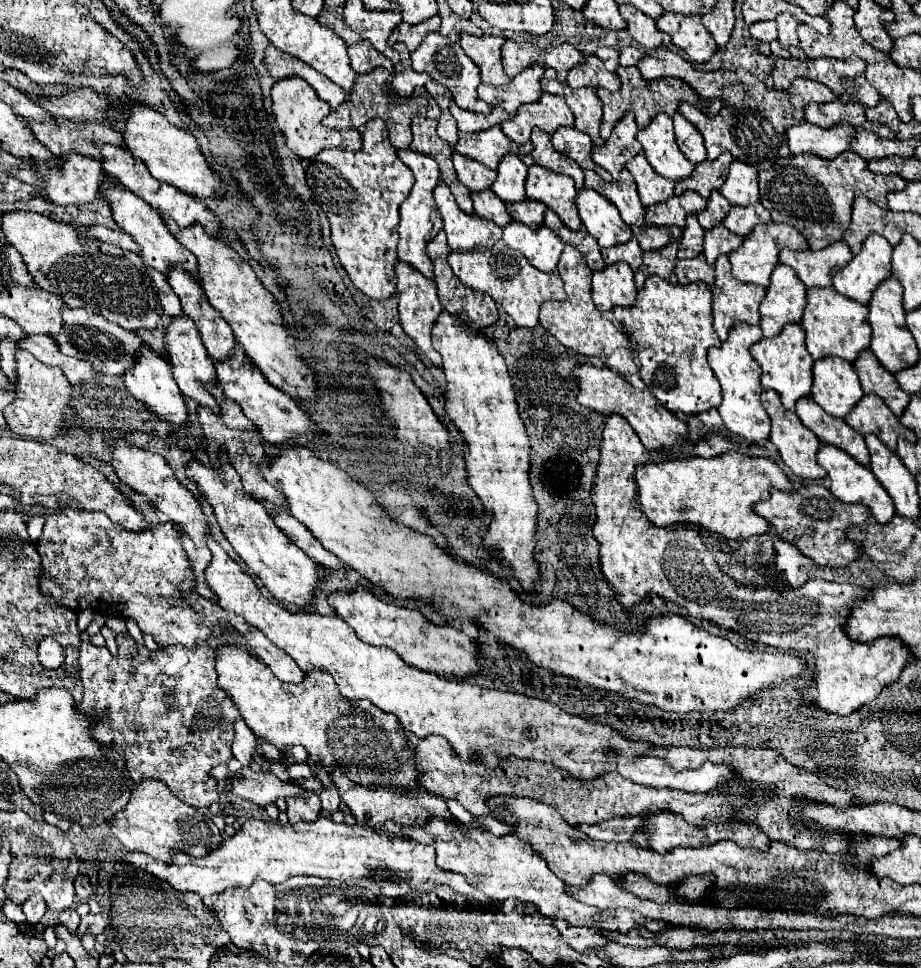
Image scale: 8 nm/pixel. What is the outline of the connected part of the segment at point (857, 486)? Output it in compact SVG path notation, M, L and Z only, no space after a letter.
M822 444L818 454L818 464L826 470L826 474L830 476L830 492L842 500L842 502L848 502L848 504L864 504L870 508L872 516L880 522L880 524L886 524L890 522L890 518L896 514L896 508L892 504L892 498L888 496L888 492L884 488L880 488L880 482L876 480L876 476L866 468L866 466L860 466L860 462L852 460L850 454L844 454L844 450L840 450L838 446L828 446L828 444Z

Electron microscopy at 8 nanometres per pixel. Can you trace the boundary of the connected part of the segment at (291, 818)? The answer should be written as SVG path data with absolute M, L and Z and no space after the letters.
M308 792L304 796L298 796L298 800L290 800L290 808L286 810L288 814L288 822L296 824L296 822L316 822L316 818L320 818L320 800L318 794Z

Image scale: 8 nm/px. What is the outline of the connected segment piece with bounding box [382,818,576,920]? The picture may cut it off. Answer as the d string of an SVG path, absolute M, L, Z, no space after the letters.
M432 818L426 826L396 826L392 822L382 824L388 830L394 830L396 834L412 836L412 840L430 844L436 848L436 864L444 870L460 872L466 876L466 880L482 890L492 900L506 900L506 898L518 898L520 902L534 904L540 912L548 914L550 918L566 918L570 920L576 916L572 910L576 906L576 898L572 898L566 892L564 880L556 878L552 870L548 870L544 858L538 858L540 854L534 854L532 846L526 842L520 842L516 836L494 836L482 828L464 828L462 824L446 824L440 818Z

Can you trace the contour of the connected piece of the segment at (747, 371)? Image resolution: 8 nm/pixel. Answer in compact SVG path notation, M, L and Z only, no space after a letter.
M748 324L732 326L722 346L708 350L708 364L722 386L722 404L718 406L722 422L732 434L738 434L748 442L762 442L770 434L770 418L760 400L762 394L760 364L750 354L750 346L760 338L762 338L762 330L758 326L748 326Z

